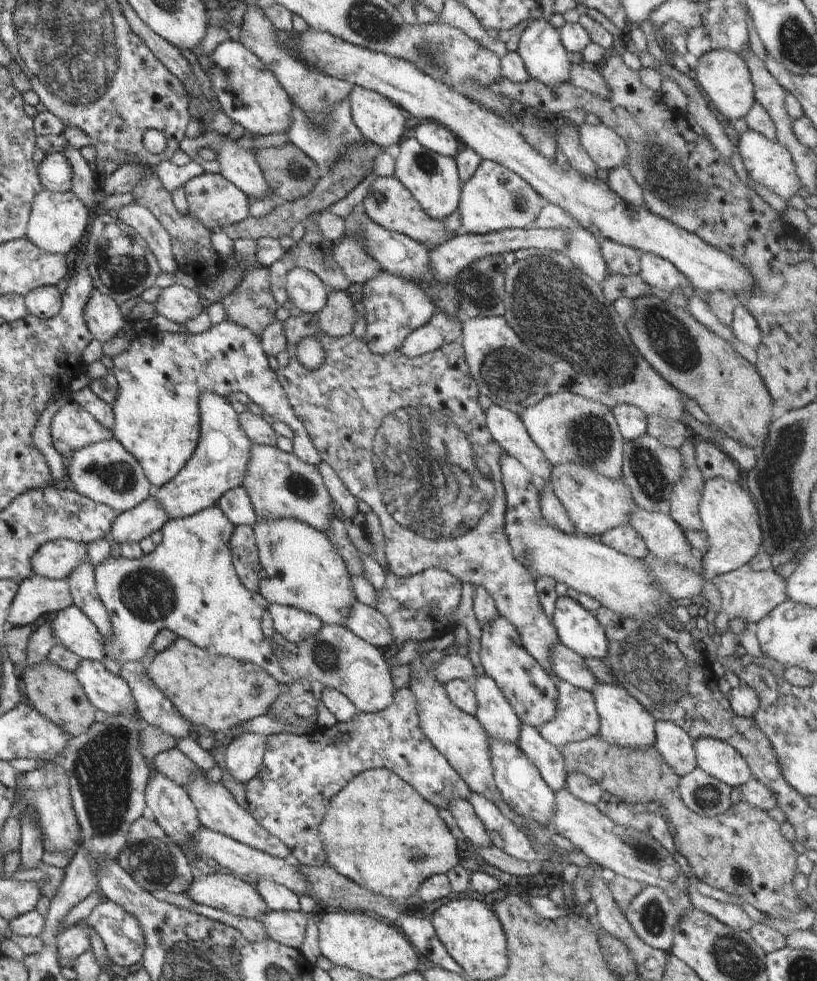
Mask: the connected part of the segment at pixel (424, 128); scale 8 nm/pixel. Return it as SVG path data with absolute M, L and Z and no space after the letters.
M427 121L414 127L414 138L430 150L455 159L458 154L458 138L436 121Z

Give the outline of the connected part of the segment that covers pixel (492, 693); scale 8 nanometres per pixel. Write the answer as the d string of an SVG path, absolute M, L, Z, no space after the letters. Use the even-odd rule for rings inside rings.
M488 675L478 677L474 692L478 703L475 717L487 734L501 743L518 745L522 722L495 680Z

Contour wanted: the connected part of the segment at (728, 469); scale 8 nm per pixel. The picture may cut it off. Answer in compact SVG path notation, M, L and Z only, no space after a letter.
M712 440L698 441L694 445L695 461L698 470L701 470L704 481L718 477L733 483L740 480L740 472L736 462Z

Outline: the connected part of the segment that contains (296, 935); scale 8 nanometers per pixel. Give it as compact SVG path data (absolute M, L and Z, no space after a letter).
M268 911L258 921L261 925L264 925L266 932L270 939L276 942L288 945L289 947L300 949L304 937L306 934L306 926L308 926L309 916L313 917L313 914L305 913L304 911Z

